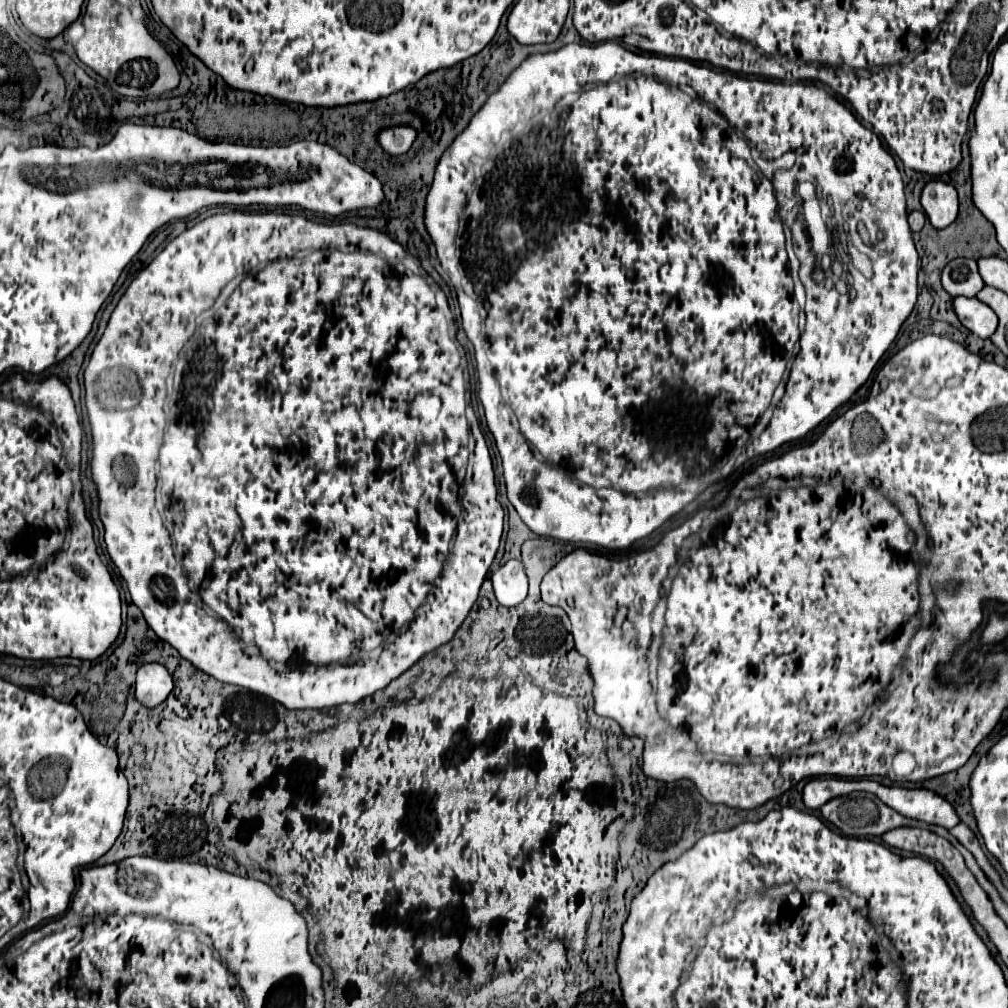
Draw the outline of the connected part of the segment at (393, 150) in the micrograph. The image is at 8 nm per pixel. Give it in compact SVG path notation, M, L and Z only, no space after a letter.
M397 125L397 127L389 127L383 133L379 133L379 143L389 155L403 155L409 151L415 137L417 137L415 129Z

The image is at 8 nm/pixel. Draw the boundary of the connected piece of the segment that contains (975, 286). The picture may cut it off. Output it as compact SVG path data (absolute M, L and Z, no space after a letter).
M953 259L943 269L941 281L951 297L975 297L985 287L975 259Z

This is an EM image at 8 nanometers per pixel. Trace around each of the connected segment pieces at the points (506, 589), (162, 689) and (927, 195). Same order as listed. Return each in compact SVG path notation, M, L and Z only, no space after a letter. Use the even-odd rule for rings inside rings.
M511 559L503 567L499 567L491 575L491 581L497 601L505 607L519 605L527 597L527 575L521 561L517 559Z
M145 663L139 667L135 695L145 707L153 709L161 705L171 693L171 689L173 689L173 679L167 667L163 667L161 663Z
M933 179L921 191L921 205L931 225L935 229L943 229L951 225L957 217L957 209L959 209L957 191L953 185L941 179Z

